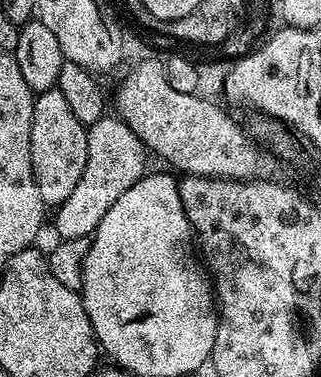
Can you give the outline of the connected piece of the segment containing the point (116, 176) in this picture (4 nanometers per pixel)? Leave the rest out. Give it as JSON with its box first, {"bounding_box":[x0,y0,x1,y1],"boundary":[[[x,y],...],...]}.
{"bounding_box":[55,113,146,239],"boundary":[[[108,113],[103,119],[94,121],[87,132],[86,169],[82,169],[82,178],[78,180],[74,193],[55,208],[56,231],[60,239],[88,239],[95,235],[110,205],[114,205],[114,201],[118,201],[118,197],[122,197],[122,193],[146,173],[143,141],[115,114]]]}

